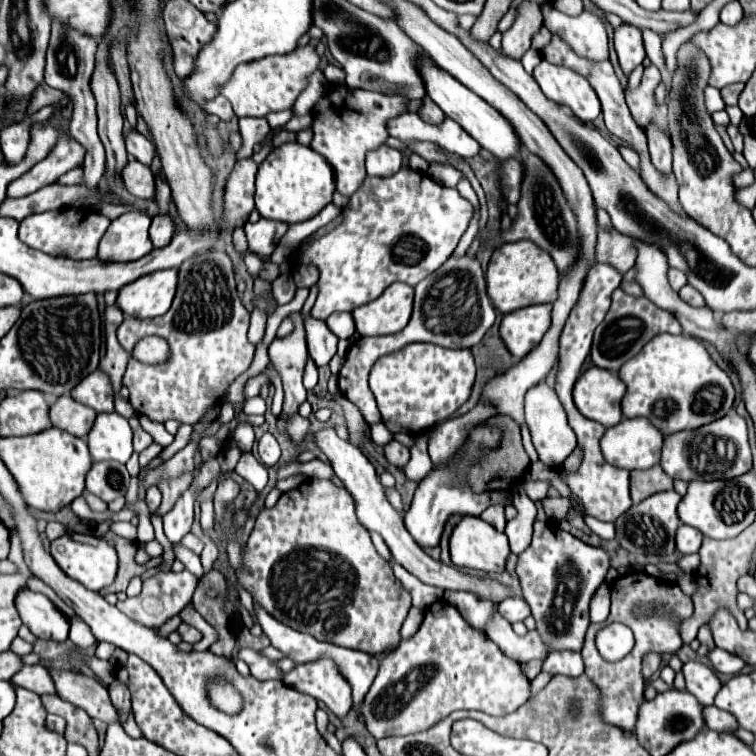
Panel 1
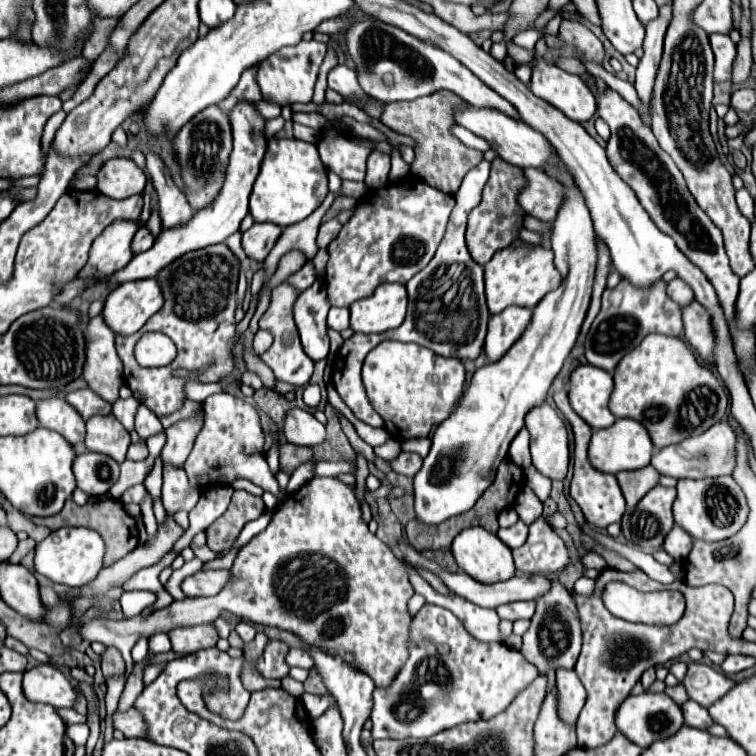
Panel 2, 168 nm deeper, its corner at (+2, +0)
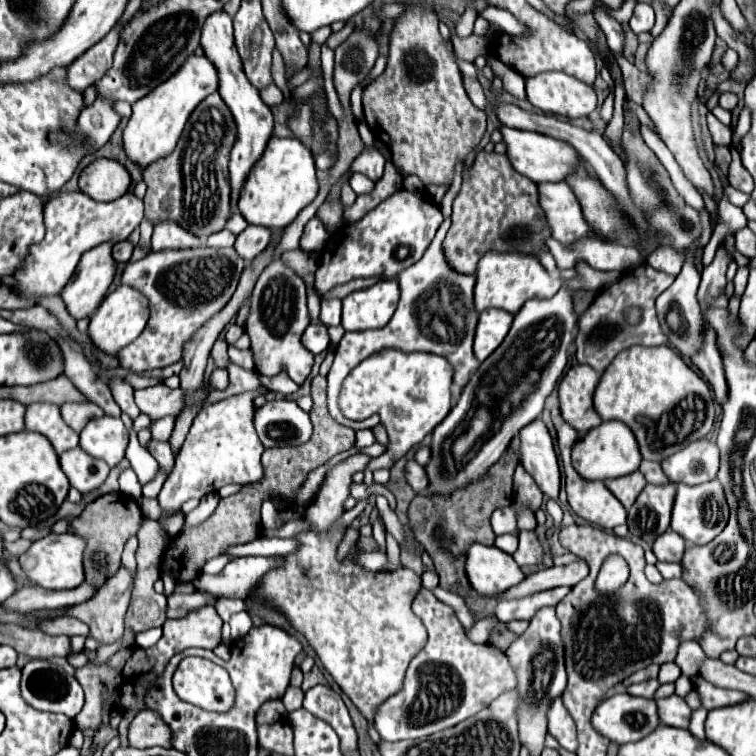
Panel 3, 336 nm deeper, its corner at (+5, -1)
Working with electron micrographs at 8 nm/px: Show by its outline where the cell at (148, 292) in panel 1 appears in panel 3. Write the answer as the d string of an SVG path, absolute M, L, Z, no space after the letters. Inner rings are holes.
M118 286L114 292L110 292L102 300L96 314L90 318L88 336L90 336L92 344L98 346L100 352L116 356L118 350L128 346L130 342L134 342L142 334L142 330L144 330L144 326L148 322L148 316L150 316L148 300L138 290L132 290L130 286Z

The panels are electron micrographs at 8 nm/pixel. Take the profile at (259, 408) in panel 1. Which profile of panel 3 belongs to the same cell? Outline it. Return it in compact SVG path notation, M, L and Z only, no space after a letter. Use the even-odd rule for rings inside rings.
M216 368L216 370L212 372L212 376L208 378L208 386L210 386L210 388L216 388L216 390L224 390L224 388L228 386L228 372Z

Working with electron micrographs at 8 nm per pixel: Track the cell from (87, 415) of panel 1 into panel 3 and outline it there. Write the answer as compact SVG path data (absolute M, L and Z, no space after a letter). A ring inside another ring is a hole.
M34 404L26 408L24 426L30 432L38 432L46 436L56 450L56 454L62 454L70 448L78 446L78 434L60 416L60 408L54 404Z

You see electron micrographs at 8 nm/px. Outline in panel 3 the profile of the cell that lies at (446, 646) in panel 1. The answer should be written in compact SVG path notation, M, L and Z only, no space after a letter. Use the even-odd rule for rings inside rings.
M422 588L418 592L412 610L426 626L426 646L412 658L404 688L388 698L382 706L378 706L374 718L374 726L382 740L392 742L404 738L424 738L434 732L452 728L458 722L484 710L502 692L516 688L516 674L506 654L486 644L468 642L454 610L450 610L450 606L444 602L438 602L430 590Z

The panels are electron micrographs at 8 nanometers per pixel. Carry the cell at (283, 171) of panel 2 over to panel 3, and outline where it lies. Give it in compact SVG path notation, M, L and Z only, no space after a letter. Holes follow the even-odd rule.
M272 136L266 144L266 150L262 152L262 158L258 158L240 190L238 210L248 224L280 230L286 228L298 216L298 212L316 198L316 194L316 164L310 148L296 138Z

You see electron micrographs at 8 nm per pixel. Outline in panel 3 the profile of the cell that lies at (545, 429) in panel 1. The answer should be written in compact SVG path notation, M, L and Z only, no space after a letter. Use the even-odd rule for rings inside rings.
M540 418L520 430L520 462L542 494L556 500L560 490L560 468L552 436Z

